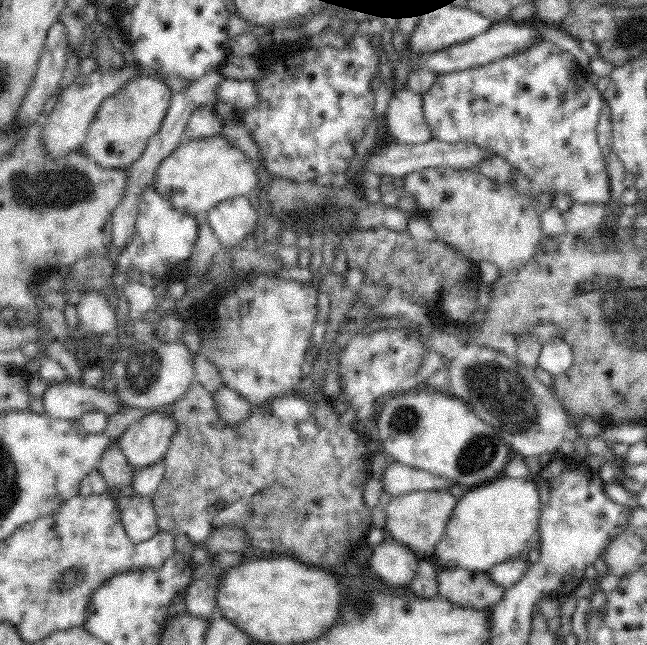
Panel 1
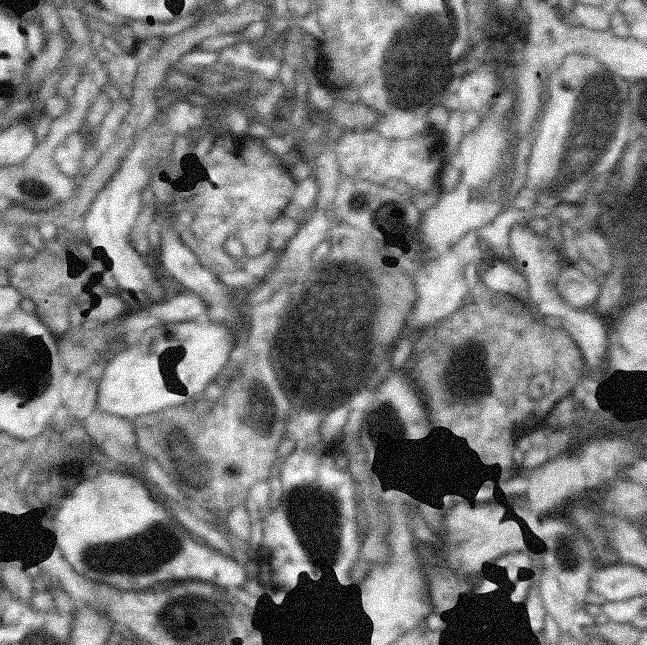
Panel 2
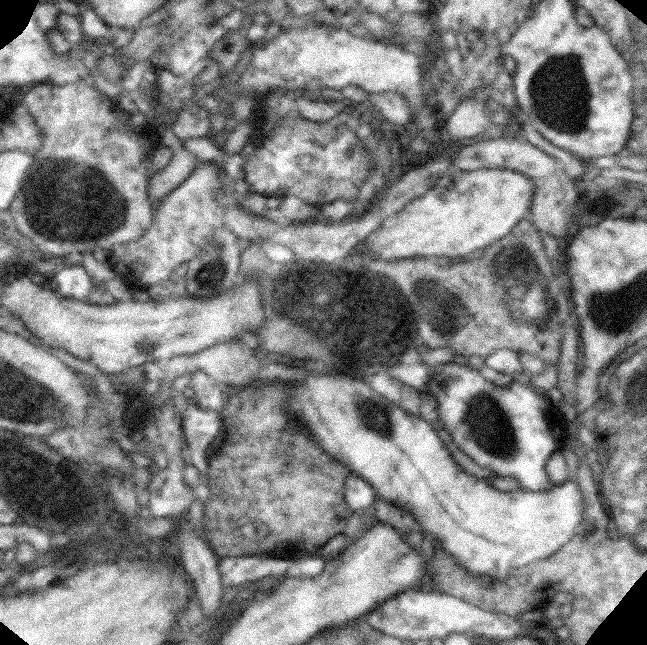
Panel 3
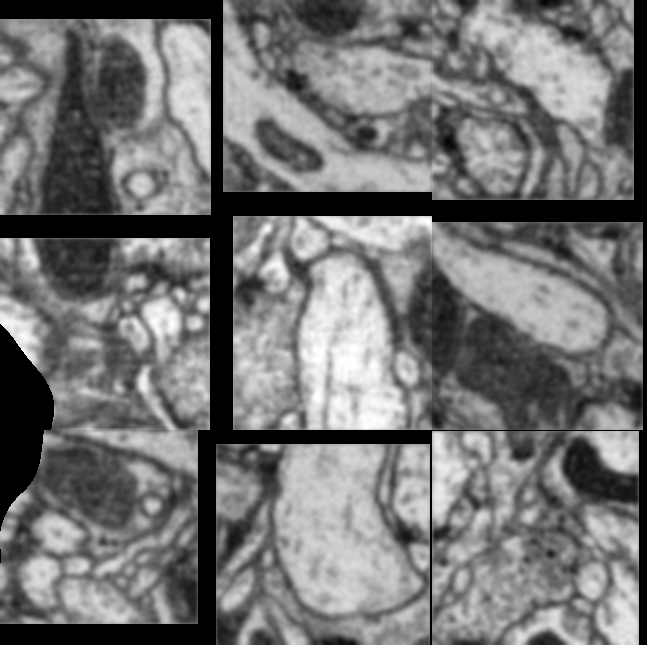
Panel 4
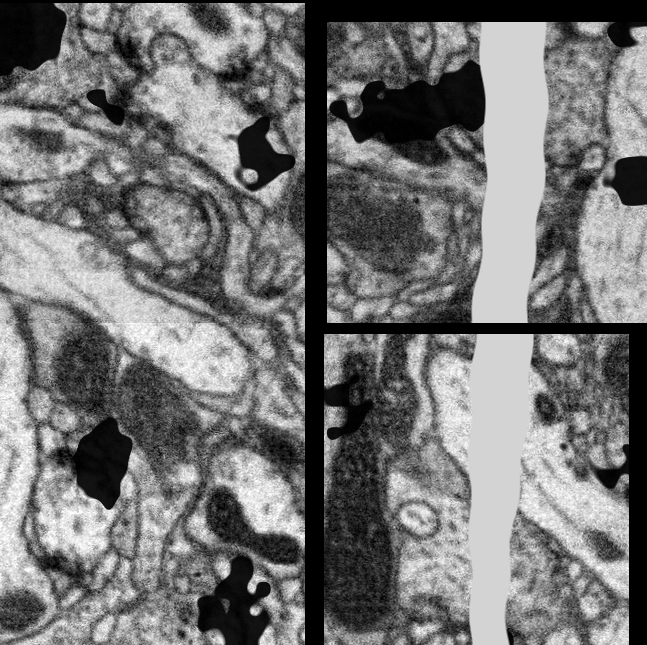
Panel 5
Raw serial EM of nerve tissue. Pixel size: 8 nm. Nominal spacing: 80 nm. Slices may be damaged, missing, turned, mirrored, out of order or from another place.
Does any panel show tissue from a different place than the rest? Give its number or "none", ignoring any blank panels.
1

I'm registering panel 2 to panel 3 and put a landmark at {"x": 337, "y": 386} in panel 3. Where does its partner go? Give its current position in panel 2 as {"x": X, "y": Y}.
{"x": 386, "y": 382}

